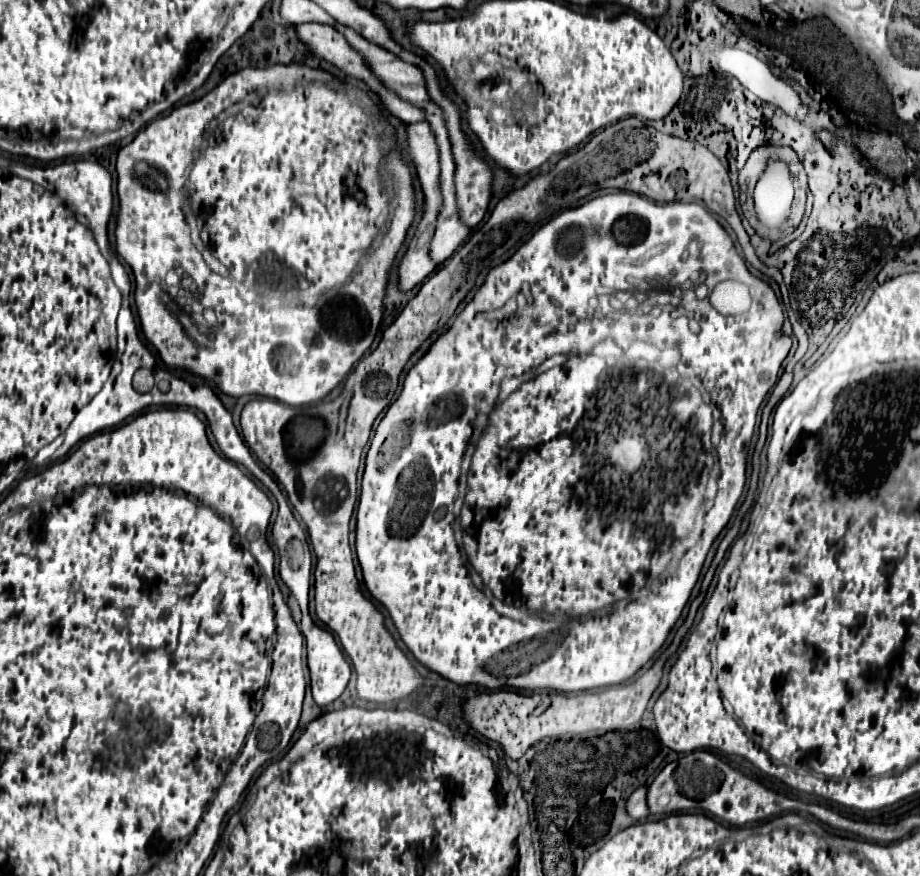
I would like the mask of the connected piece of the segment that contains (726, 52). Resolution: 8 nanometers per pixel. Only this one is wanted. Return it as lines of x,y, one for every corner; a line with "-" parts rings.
722,47
720,57
718,57
718,65
720,65
722,73
734,75
734,77
736,77
746,89
750,89
756,97
764,99
766,103
778,105
786,115
790,115
790,117
796,119
796,121
804,121
804,119
806,119
806,115
808,115
810,109
802,103
798,91
796,91
788,81
784,81
782,77
774,75
772,69
770,69
770,65
768,65
766,61
760,61
758,57
754,57
754,55
746,53
746,51
742,51
742,49
736,49
736,47
730,47
730,49
728,49
728,47

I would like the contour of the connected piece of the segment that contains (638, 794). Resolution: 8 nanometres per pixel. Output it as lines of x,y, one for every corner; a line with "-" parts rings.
642,785
628,799
628,813
630,813
630,817
634,817
638,821
644,821
650,815
648,803
646,803
646,793
648,793
648,787

